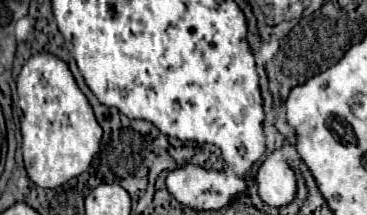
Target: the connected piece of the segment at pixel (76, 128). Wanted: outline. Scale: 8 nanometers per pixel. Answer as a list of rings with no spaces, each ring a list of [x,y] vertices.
[[[36,54],[22,66],[16,80],[16,92],[22,110],[22,156],[28,178],[40,188],[56,188],[82,174],[100,150],[102,128],[68,66],[52,54]]]

